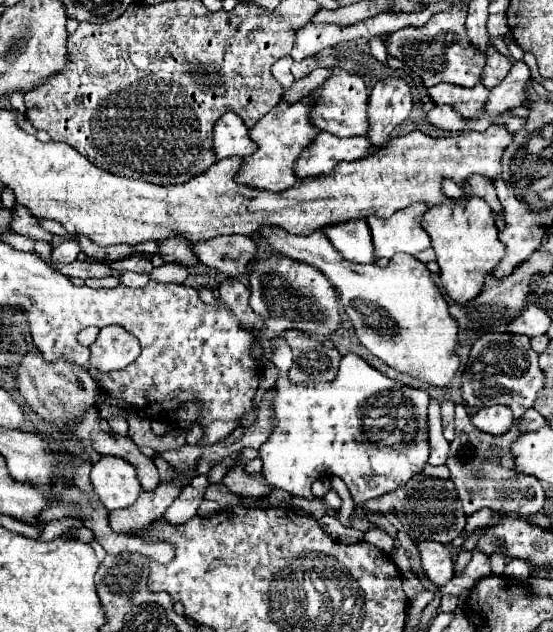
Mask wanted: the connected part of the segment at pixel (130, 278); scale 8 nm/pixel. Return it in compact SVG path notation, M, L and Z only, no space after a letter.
M123 271L123 273L119 275L119 281L121 281L121 285L125 285L125 287L143 287L143 285L149 281L149 275L147 275L147 273Z

